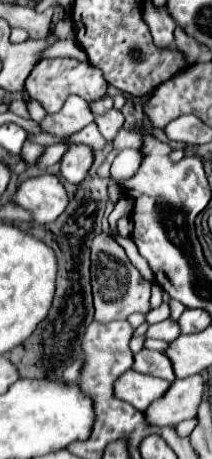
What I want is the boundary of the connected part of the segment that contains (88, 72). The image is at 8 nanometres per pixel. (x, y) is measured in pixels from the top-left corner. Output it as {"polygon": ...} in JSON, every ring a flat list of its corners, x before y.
{"polygon":[[49,58,45,60,45,64,39,64,39,70,33,70,29,74,25,88,29,90,29,96,45,108,45,112,57,112,73,94,81,96,87,102,101,98,107,92,107,82,101,76,101,70,91,64,81,64,75,58]]}

